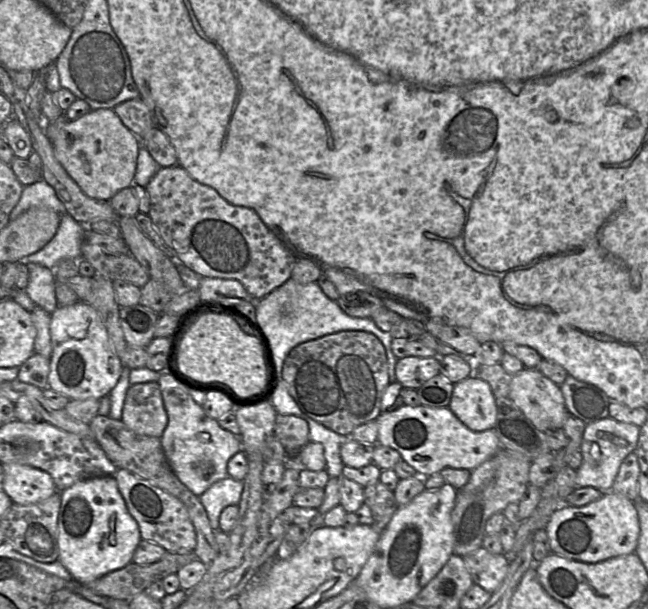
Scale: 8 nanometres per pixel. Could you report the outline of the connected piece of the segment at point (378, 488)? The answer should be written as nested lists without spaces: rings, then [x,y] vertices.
[[[380,480],[364,488],[364,504],[372,512],[373,524],[371,527],[378,533],[384,531],[399,507],[394,493],[384,486]]]

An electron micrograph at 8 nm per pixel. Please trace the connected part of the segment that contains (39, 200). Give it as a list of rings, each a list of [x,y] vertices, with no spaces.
[[[44,179],[24,186],[20,200],[10,214],[10,221],[32,207],[47,207],[61,216],[66,214],[66,207],[58,198],[55,189]]]

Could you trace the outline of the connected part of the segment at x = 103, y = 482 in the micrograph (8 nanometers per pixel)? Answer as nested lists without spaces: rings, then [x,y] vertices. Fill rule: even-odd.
[[[114,475],[79,481],[61,493],[58,517],[59,561],[81,584],[132,562],[141,535],[118,489]]]

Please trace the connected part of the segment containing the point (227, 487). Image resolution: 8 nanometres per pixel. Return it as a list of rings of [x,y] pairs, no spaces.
[[[228,476],[211,485],[199,496],[213,530],[219,530],[219,518],[223,509],[239,504],[242,491],[243,481]]]

